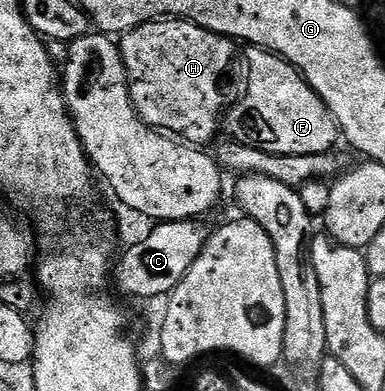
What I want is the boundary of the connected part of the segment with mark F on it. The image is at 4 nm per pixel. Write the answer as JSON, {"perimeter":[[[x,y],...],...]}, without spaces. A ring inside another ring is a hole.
{"perimeter":[[[247,46],[244,51],[244,90],[236,108],[242,115],[251,115],[250,127],[232,131],[239,143],[250,143],[269,155],[307,155],[335,150],[339,142],[338,122],[324,101],[308,85],[306,78],[286,59],[265,51],[263,47]]]}

